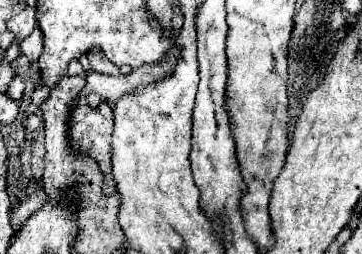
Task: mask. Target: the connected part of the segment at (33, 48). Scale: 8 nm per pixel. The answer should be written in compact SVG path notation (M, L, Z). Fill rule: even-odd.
M35 27L33 33L29 37L25 37L19 47L27 55L29 61L37 61L39 55L41 55L41 51L43 51L43 33L41 33L41 29Z

